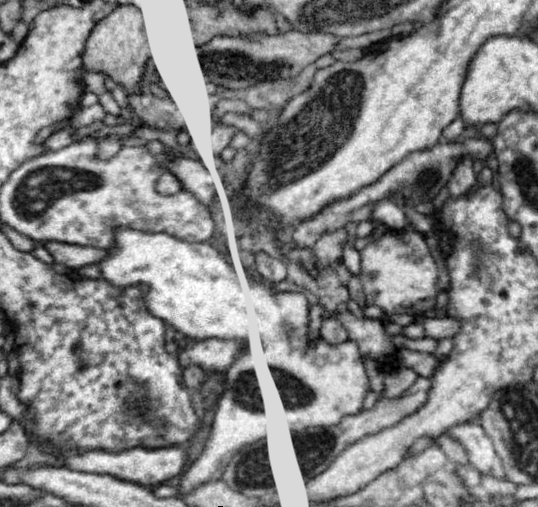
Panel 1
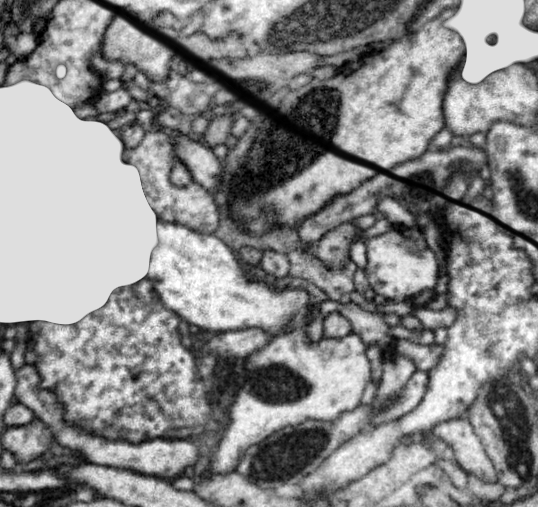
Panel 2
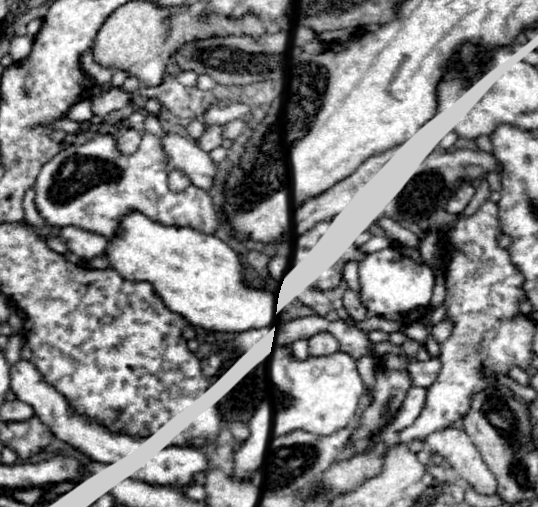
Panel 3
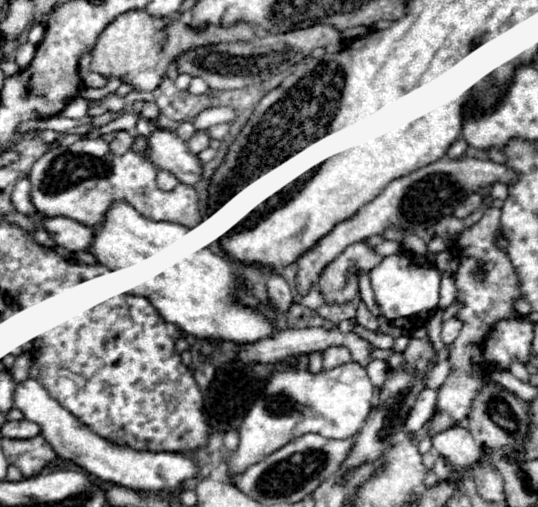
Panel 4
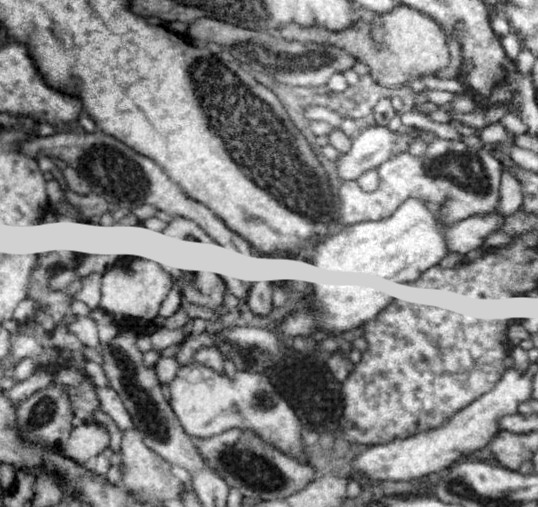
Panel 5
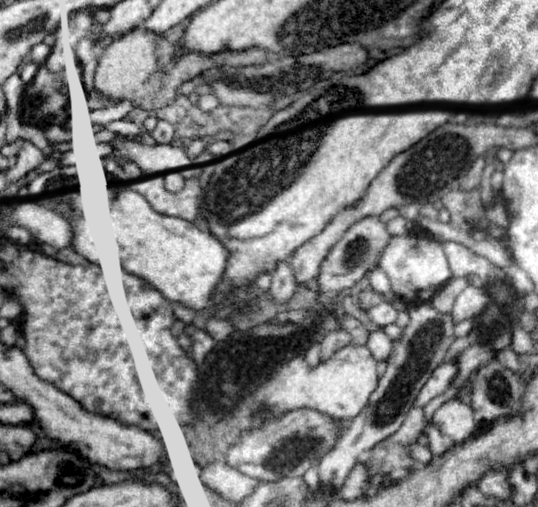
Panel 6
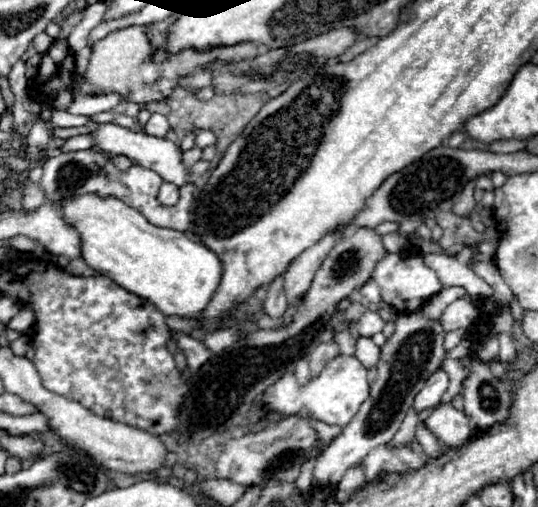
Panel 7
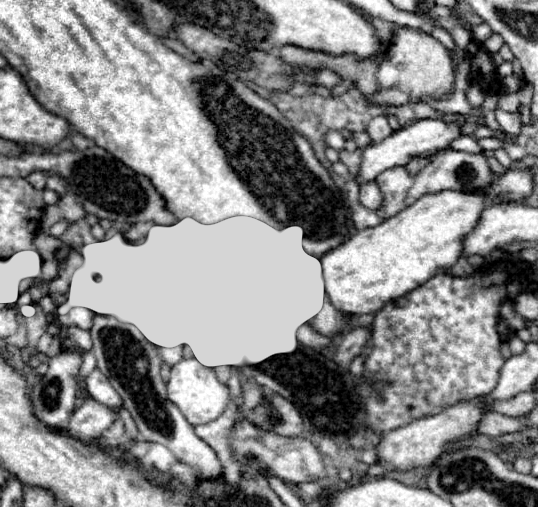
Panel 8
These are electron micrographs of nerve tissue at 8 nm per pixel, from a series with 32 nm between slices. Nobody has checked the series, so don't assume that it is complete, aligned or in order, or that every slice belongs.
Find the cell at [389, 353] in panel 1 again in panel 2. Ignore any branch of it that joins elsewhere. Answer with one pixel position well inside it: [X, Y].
[371, 327]

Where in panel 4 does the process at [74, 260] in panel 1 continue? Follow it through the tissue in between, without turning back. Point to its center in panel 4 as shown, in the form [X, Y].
[67, 233]

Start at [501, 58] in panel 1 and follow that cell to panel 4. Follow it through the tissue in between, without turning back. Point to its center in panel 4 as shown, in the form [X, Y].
[536, 107]

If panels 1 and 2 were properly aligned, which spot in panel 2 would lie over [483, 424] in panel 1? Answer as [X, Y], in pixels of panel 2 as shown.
[472, 422]

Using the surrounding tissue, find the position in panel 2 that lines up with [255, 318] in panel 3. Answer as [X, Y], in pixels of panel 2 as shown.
[247, 316]

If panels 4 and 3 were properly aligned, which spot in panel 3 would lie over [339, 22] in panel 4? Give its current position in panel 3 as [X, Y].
[321, 22]

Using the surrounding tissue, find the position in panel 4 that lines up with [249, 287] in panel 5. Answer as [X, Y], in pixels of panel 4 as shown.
[294, 289]

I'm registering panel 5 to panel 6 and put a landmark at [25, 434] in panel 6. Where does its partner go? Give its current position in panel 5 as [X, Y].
[502, 444]

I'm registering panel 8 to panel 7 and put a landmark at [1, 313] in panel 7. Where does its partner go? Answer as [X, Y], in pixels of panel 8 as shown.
[536, 313]

